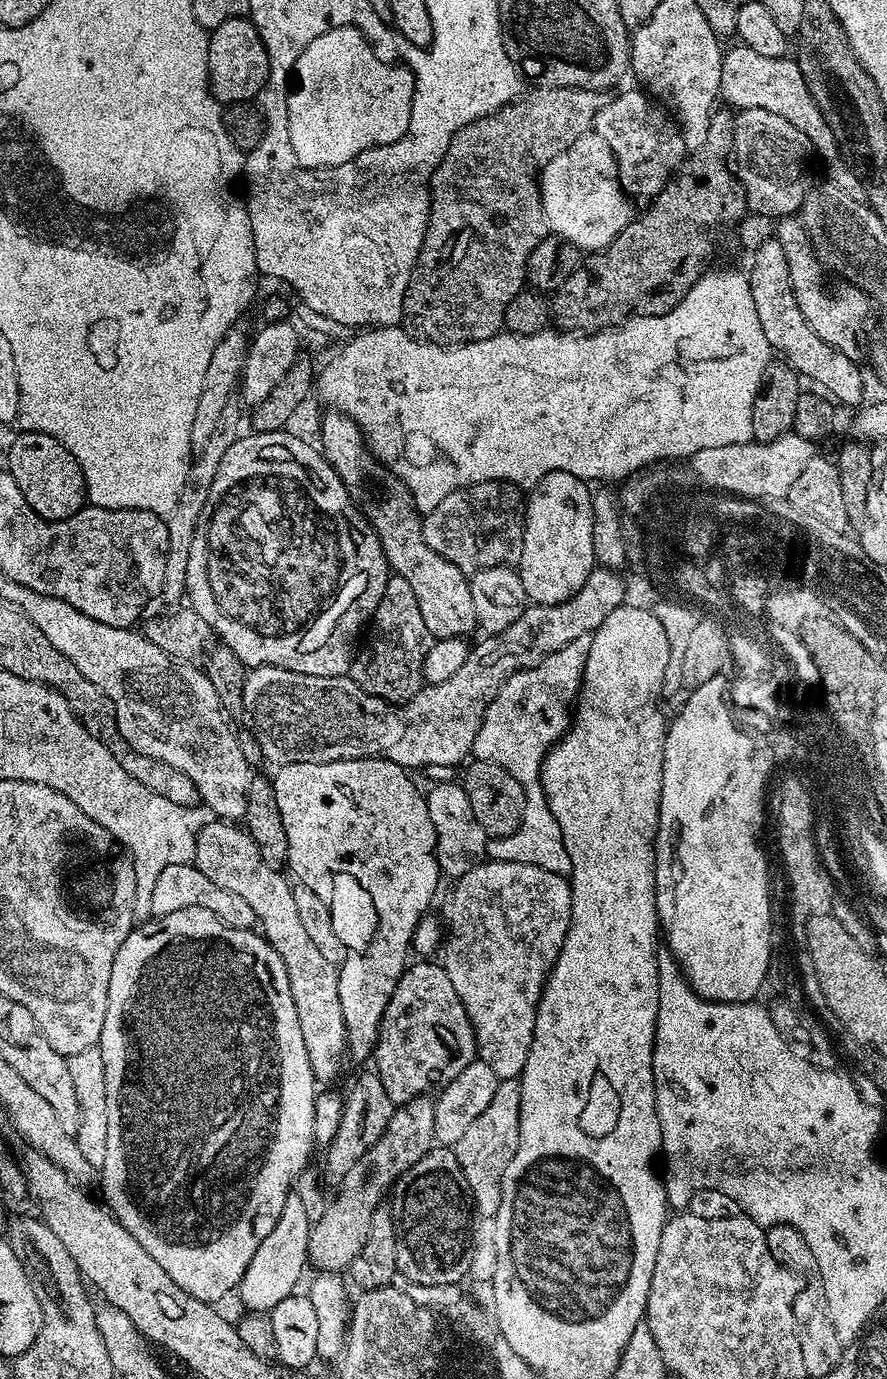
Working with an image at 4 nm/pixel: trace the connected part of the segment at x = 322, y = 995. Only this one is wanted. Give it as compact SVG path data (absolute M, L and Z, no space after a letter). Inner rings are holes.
M214 818L204 825L196 836L196 868L218 882L222 890L234 890L244 901L250 902L265 940L278 950L290 978L290 994L294 994L294 1006L298 1010L298 1022L302 1026L302 1038L306 1042L306 1054L310 1054L310 1066L317 1081L332 1080L344 1064L348 1052L346 1022L342 1018L342 1002L338 1002L337 965L331 964L314 946L305 929L298 905L294 902L292 884L281 869L268 864L262 858L262 850L243 827ZM264 927L264 928L263 928Z

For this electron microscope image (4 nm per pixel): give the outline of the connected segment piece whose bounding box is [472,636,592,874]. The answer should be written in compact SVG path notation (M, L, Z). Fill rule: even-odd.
M591 636L574 638L574 642L550 654L550 658L537 668L524 668L509 676L490 702L482 718L482 726L478 726L472 756L502 766L524 786L524 817L518 830L509 836L489 839L487 859L526 862L561 874L572 871L566 860L562 830L554 814L550 814L546 794L540 790L540 767L544 764L544 755L568 731L580 684L584 680L591 641Z

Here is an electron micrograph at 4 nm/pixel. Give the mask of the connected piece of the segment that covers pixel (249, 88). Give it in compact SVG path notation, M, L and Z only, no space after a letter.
M248 16L230 18L211 29L208 37L208 87L221 105L242 104L257 99L267 80L267 50Z

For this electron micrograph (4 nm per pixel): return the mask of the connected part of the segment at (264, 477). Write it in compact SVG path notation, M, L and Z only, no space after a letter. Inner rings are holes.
M281 430L278 432L252 432L251 434L241 435L234 442L234 446L230 446L230 450L226 450L226 458L222 458L222 466L218 466L218 474L214 478L214 486L210 486L210 494L206 498L206 506L202 510L202 514L198 518L198 526L194 530L194 542L190 546L190 562L186 566L186 589L187 599L190 601L190 607L198 614L202 614L202 618L206 618L208 625L212 627L213 633L220 636L219 643L225 648L234 650L234 654L238 654L238 658L242 658L242 662L249 669L260 668L263 664L270 666L278 666L286 670L294 670L298 674L318 674L319 676L346 676L352 671L352 658L354 655L354 644L348 640L352 640L362 629L371 621L372 615L376 612L378 602L382 598L382 594L386 590L386 582L390 575L388 563L384 561L384 551L376 537L376 531L372 529L372 525L368 523L363 512L360 511L357 503L353 500L352 495L348 493L348 487L342 482L340 475L333 470L330 462L324 456L323 451L315 443L307 444L300 436L291 436L291 431Z

